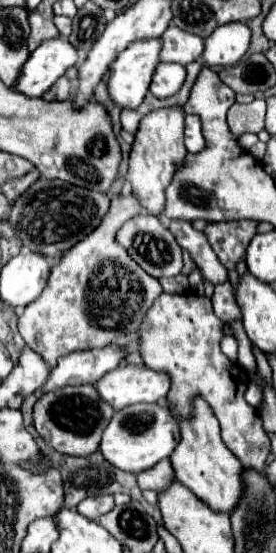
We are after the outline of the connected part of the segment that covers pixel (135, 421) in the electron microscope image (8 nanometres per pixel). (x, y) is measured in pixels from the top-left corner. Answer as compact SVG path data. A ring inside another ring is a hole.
M143 403L143 405L125 407L117 411L117 415L113 415L111 423L103 433L99 451L113 467L129 473L139 473L155 467L161 459L167 459L177 447L179 439L181 439L179 421L169 413L169 409L161 403L153 403L153 405Z

